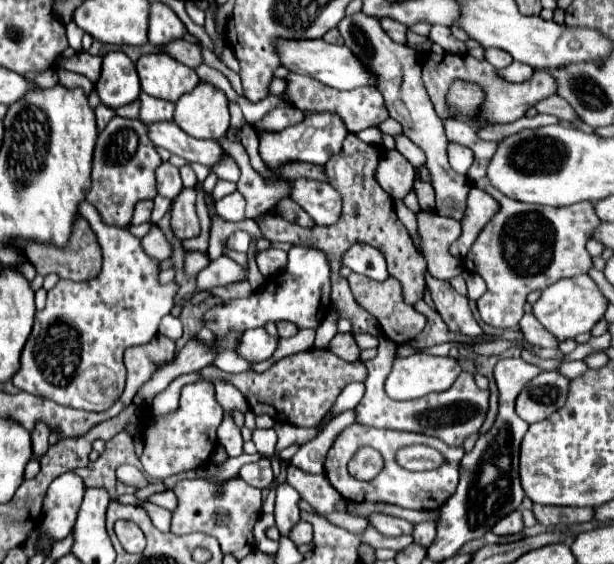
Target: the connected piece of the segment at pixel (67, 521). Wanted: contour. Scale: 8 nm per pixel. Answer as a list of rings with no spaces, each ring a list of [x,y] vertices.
[[[75,471],[59,475],[51,485],[43,501],[43,519],[41,531],[45,537],[61,541],[65,539],[75,525],[75,515],[79,503],[83,501],[85,483]]]

